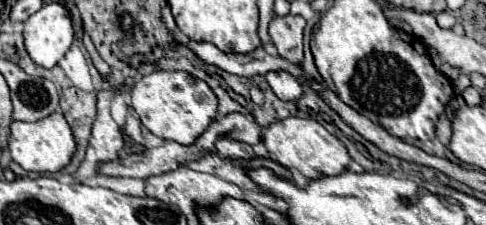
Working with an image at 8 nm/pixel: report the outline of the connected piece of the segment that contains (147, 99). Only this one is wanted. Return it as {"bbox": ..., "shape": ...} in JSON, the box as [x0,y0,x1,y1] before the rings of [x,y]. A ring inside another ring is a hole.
{"bbox":[131,70,217,146],"shape":[[[157,70],[143,76],[131,88],[131,106],[137,112],[141,124],[155,136],[189,146],[195,142],[217,116],[217,96],[207,82],[193,78],[187,72]]]}

